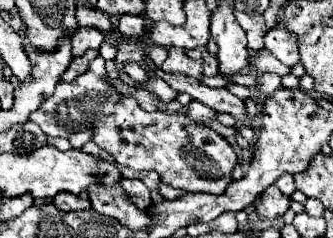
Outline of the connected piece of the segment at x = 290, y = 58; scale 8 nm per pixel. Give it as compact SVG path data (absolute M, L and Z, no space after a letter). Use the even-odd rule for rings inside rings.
M282 26L271 29L266 35L266 49L274 53L274 56L290 69L300 61L298 37Z

